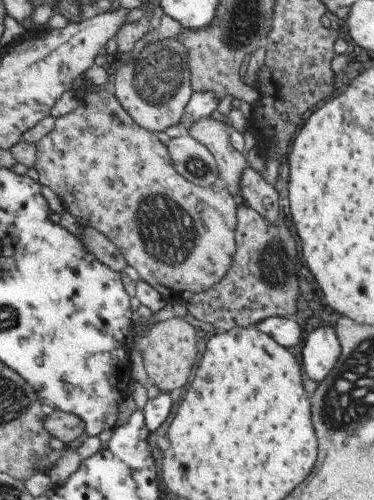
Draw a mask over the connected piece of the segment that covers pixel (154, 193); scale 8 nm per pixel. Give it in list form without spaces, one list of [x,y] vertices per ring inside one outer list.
[[[85,90],[85,102],[76,106],[73,112],[59,118],[55,118],[54,126],[50,132],[47,132],[37,143],[35,143],[36,160],[33,168],[38,173],[38,182],[44,184],[55,192],[61,199],[64,212],[68,212],[78,225],[82,227],[92,227],[98,232],[101,232],[124,257],[128,266],[132,266],[136,270],[140,280],[150,282],[154,286],[162,286],[166,290],[170,290],[175,300],[186,300],[190,296],[195,296],[199,292],[208,290],[213,284],[216,284],[228,270],[233,254],[235,253],[235,208],[237,200],[223,186],[223,184],[215,182],[209,187],[201,187],[189,183],[185,178],[182,178],[173,167],[173,162],[169,158],[167,148],[160,143],[156,134],[138,126],[128,113],[120,106],[120,103],[115,99],[113,94],[109,94],[103,90],[89,93]]]

